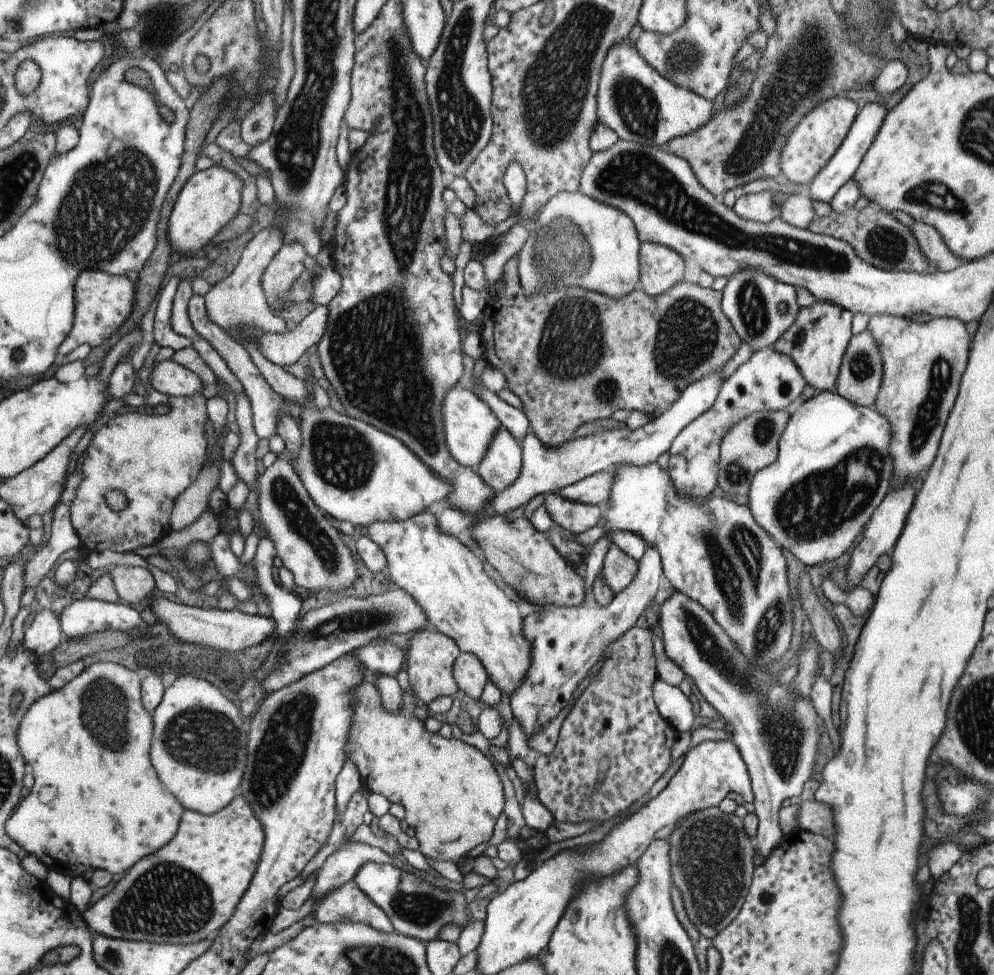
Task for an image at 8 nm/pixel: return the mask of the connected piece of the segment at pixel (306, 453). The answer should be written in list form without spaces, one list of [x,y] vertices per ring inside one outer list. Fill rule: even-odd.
[[[301,405],[299,414],[300,444],[295,458],[286,458],[296,476],[301,480],[307,496],[323,514],[338,521],[350,522],[353,526],[369,526],[381,520],[407,520],[423,510],[428,510],[433,502],[445,500],[451,492],[451,484],[439,480],[417,456],[399,440],[381,430],[358,420],[338,413],[330,407],[324,409],[306,408]]]

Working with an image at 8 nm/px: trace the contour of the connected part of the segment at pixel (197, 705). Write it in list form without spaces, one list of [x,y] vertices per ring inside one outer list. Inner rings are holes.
[[[179,676],[164,690],[161,702],[153,710],[152,718],[149,758],[161,785],[177,798],[184,810],[211,815],[225,808],[235,797],[246,764],[248,726],[243,724],[237,706],[209,682],[193,676]]]

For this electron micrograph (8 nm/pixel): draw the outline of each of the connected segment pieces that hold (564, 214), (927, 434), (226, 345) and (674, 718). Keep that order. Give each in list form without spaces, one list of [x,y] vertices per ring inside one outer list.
[[[578,191],[555,194],[538,211],[528,227],[527,240],[516,254],[519,284],[525,294],[533,295],[534,289],[544,291],[559,285],[566,285],[567,288],[579,285],[609,298],[621,298],[638,288],[640,241],[631,218],[617,208]]]
[[[871,315],[868,318],[867,332],[875,340],[879,354],[881,354],[881,386],[875,398],[874,407],[879,414],[887,418],[891,424],[891,440],[889,440],[889,456],[893,460],[893,476],[891,485],[903,484],[907,480],[915,480],[918,485],[921,480],[921,470],[933,462],[941,430],[945,418],[953,406],[959,376],[967,362],[969,350],[969,336],[965,330],[965,323],[959,318],[938,317],[929,322],[917,322],[907,317],[893,317],[889,315]]]
[[[192,294],[191,298],[189,298],[186,312],[195,332],[201,338],[207,340],[207,343],[219,354],[219,357],[225,362],[229,370],[231,370],[233,376],[239,380],[243,392],[247,394],[247,398],[249,398],[249,403],[251,404],[252,426],[255,436],[258,439],[269,439],[269,436],[273,436],[277,432],[277,426],[275,426],[277,424],[277,414],[289,414],[289,406],[269,388],[267,382],[260,376],[257,368],[255,368],[255,364],[253,364],[251,358],[247,355],[245,348],[207,320],[203,296]]]
[[[656,679],[651,694],[658,714],[678,733],[689,731],[695,716],[691,703],[678,686],[670,686]]]

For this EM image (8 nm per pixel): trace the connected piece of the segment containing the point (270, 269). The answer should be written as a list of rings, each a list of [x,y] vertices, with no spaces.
[[[282,244],[269,265],[263,270],[260,279],[261,290],[267,306],[278,312],[283,302],[289,298],[289,288],[303,272],[305,250],[301,244]]]

